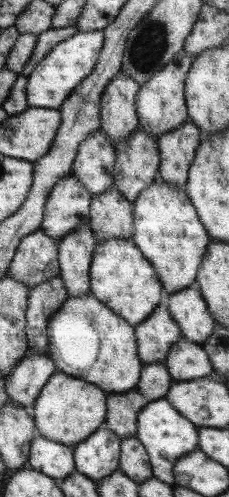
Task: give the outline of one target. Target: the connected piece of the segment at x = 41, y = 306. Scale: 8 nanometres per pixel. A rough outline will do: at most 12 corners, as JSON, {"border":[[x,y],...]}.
{"border":[[60,277],[29,287],[25,337],[47,352],[48,321],[68,297]]}

